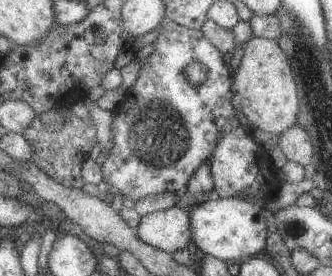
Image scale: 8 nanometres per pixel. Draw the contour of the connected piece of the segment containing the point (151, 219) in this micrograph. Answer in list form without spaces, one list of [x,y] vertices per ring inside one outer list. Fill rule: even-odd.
[[[172,206],[141,216],[134,231],[135,236],[146,245],[171,254],[188,247],[190,235],[187,211]]]

